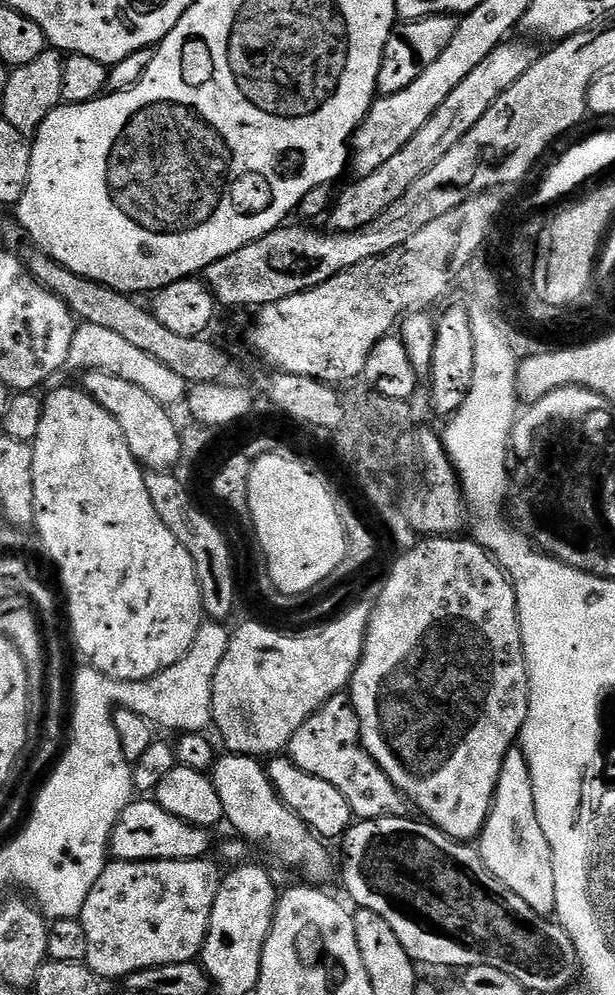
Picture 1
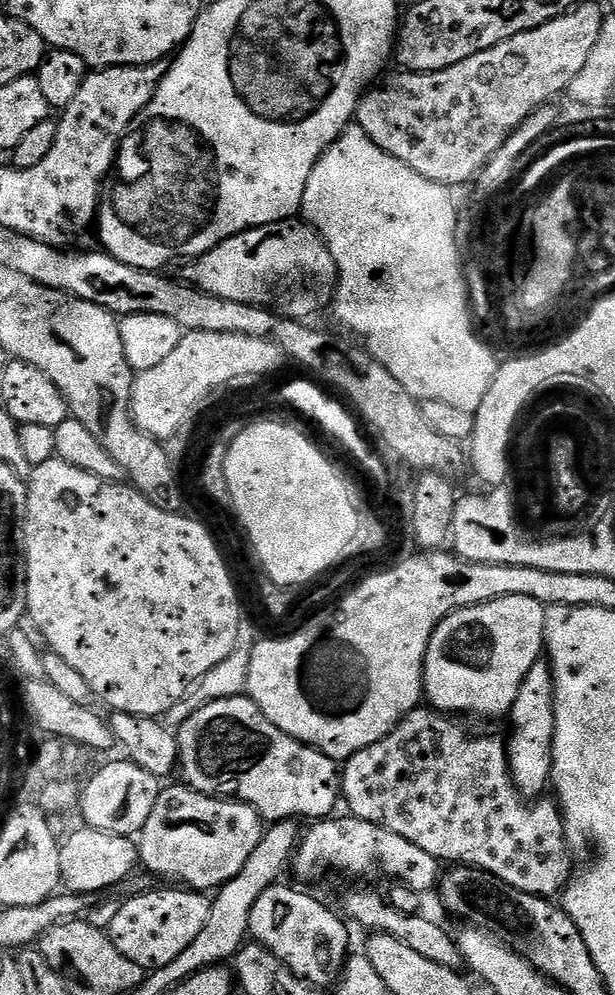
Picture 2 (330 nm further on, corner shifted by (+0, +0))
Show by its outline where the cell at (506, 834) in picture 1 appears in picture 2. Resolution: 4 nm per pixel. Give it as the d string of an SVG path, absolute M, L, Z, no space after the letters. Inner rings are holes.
M540 659L530 666L530 674L514 698L510 713L512 737L507 737L508 768L512 771L512 780L521 796L540 798L545 795L544 787L549 787L552 778L552 749L556 738L556 715L552 707L556 701L556 685L552 683L552 665L547 659Z

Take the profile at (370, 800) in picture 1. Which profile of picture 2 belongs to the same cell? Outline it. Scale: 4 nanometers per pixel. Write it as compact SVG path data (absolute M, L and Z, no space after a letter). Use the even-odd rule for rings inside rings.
M428 706L415 708L410 714L404 716L394 731L386 734L386 738L374 742L374 746L366 746L366 750L358 750L358 754L343 761L342 800L345 805L348 803L347 811L360 820L376 824L394 834L402 834L402 838L406 838L406 842L414 842L414 846L426 850L426 854L430 854L438 861L447 862L449 860L449 865L452 866L481 868L495 880L506 882L506 886L510 886L514 890L522 890L531 896L559 897L574 876L572 860L568 857L568 840L564 837L564 832L566 833L564 813L560 811L559 803L552 798L540 798L535 802L529 802L521 796L516 788L516 783L512 780L512 771L508 768L508 749L505 741L499 740L496 736L471 736L456 720L459 719L449 718Z

